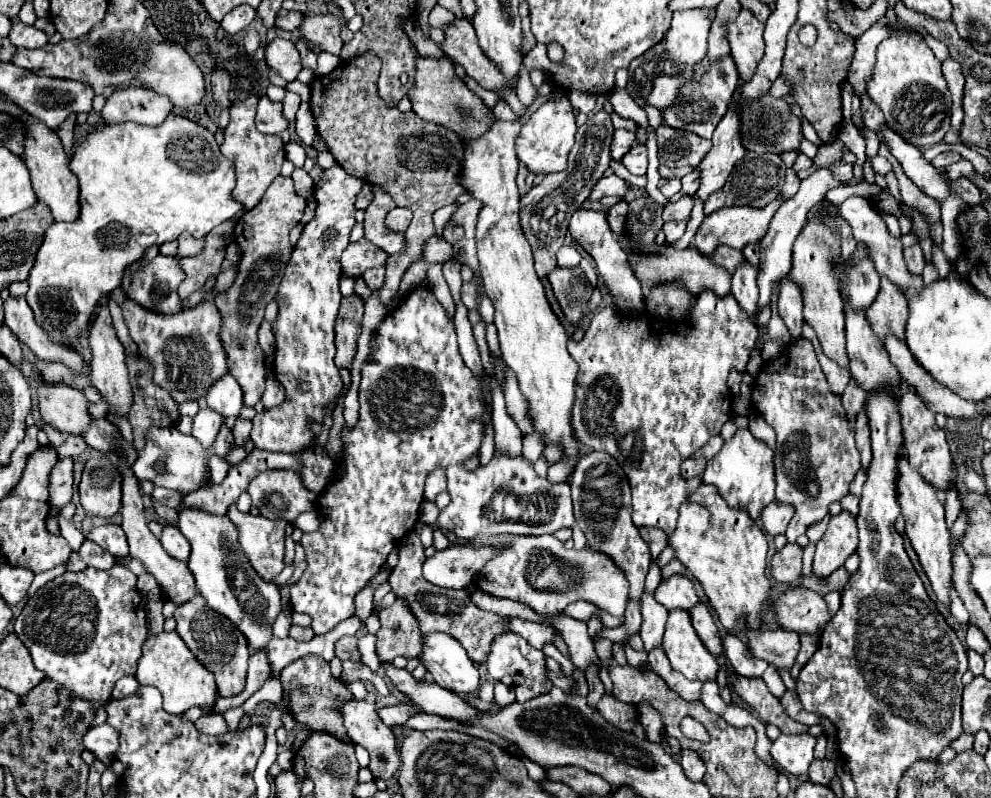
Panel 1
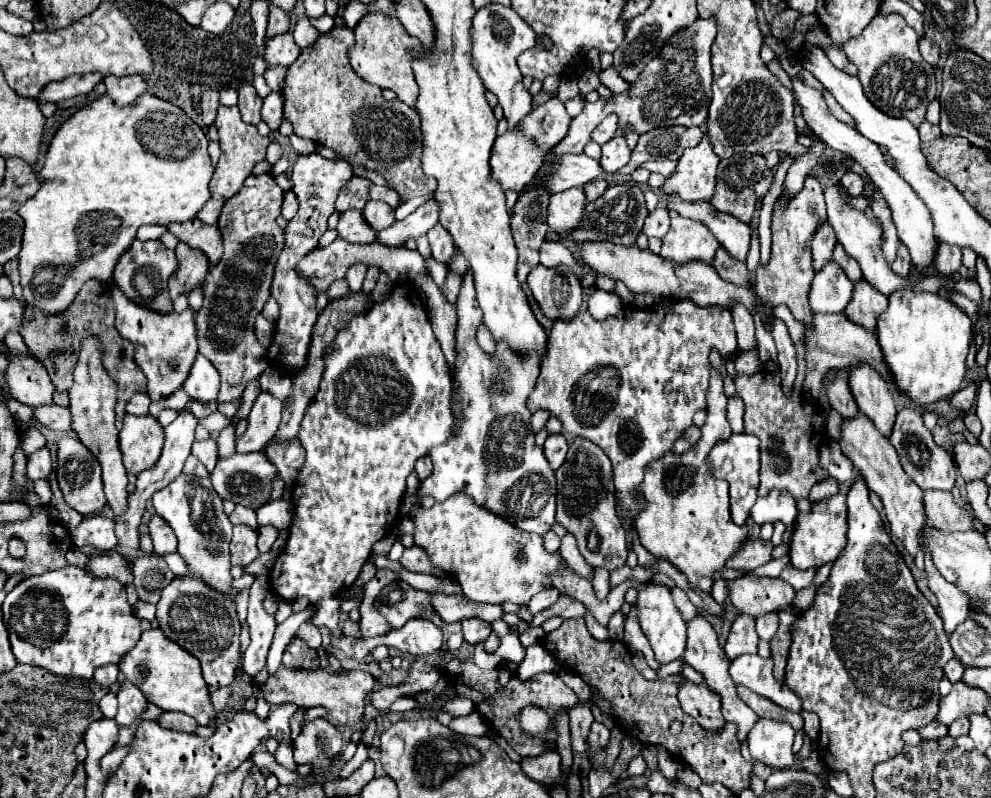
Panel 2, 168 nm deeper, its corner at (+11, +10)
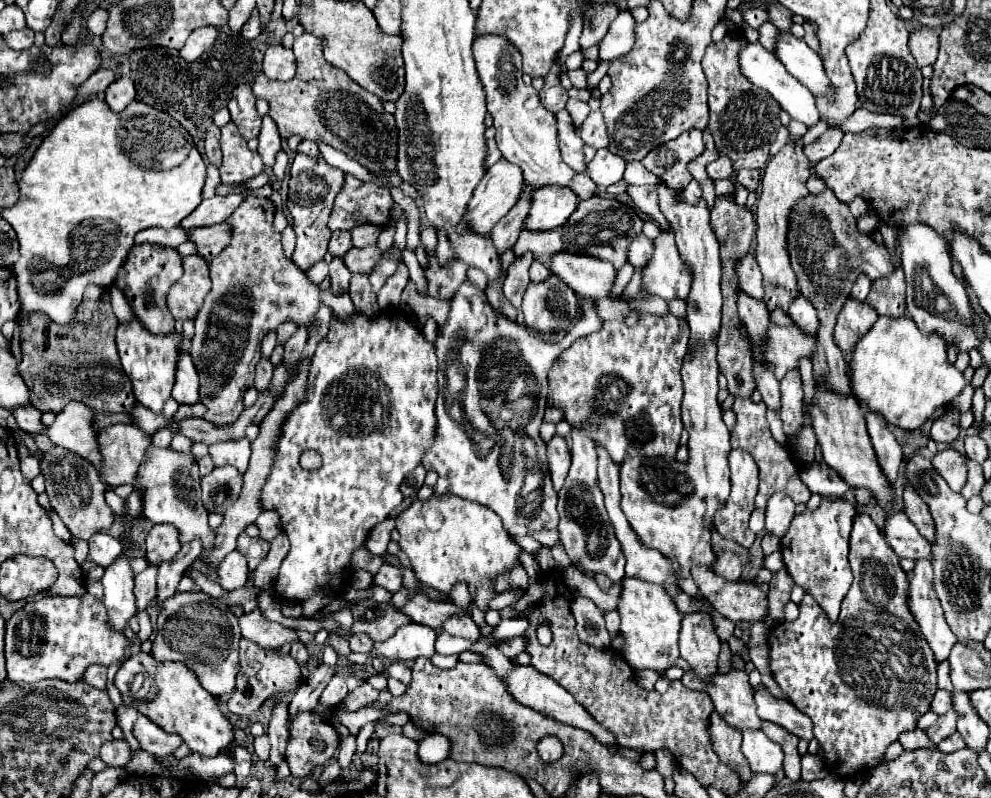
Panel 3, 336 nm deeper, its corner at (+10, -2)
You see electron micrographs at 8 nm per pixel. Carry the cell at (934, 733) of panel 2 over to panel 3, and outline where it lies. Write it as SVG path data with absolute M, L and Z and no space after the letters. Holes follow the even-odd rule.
M913 729L913 731L901 733L901 735L897 737L897 741L899 741L905 749L919 749L919 747L929 747L929 745L933 745L933 743L923 735L921 729Z

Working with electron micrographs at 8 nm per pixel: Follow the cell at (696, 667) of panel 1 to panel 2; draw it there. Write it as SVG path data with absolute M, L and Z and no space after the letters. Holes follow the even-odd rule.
M648 585L646 589L642 589L638 593L638 601L636 601L640 613L640 627L646 633L654 653L656 653L656 661L660 665L666 665L674 659L680 659L684 655L684 647L686 647L686 621L682 619L680 611L676 609L670 589L666 585Z

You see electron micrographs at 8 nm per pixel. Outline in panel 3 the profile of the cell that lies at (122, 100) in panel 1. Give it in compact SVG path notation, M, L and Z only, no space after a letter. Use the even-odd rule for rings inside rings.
M119 77L107 87L105 95L105 101L113 111L123 111L135 99L133 81L129 77Z

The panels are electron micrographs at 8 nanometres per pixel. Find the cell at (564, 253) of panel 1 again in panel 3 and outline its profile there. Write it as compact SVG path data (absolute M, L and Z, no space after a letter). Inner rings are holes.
M533 261L531 269L529 269L529 277L531 277L531 283L541 283L541 281L545 281L549 277L549 269L543 263Z

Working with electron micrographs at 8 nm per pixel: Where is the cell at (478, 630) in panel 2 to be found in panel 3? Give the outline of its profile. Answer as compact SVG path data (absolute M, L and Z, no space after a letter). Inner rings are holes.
M455 615L453 619L447 619L445 627L443 627L449 635L461 635L461 637L469 637L469 639L477 639L479 627L473 623L471 615Z

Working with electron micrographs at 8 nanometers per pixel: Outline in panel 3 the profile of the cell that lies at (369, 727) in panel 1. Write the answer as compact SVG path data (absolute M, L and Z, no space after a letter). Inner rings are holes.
M241 639L239 643L239 657L241 657L241 669L237 675L237 687L233 691L233 695L229 695L227 699L227 707L231 713L239 715L239 717L251 717L253 713L257 713L257 709L263 705L263 701L273 695L275 691L285 691L285 693L295 693L303 679L301 679L301 669L297 665L297 661L287 653L281 655L279 651L269 651L263 647L257 647L257 643Z

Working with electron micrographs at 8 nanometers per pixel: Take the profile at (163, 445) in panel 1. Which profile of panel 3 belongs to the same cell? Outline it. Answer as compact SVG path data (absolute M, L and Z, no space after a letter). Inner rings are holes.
M117 423L99 429L97 443L101 451L101 479L109 487L117 487L135 481L151 439L135 425Z

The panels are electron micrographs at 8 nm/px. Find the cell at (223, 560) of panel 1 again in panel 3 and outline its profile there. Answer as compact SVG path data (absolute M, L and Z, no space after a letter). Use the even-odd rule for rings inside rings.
M149 445L145 459L137 471L135 489L141 491L143 501L143 515L151 523L171 523L181 533L181 543L187 543L195 537L203 541L203 549L209 551L213 547L215 531L207 525L207 509L201 503L201 485L199 485L199 471L197 471L197 459L191 453L179 453L171 447L155 447Z

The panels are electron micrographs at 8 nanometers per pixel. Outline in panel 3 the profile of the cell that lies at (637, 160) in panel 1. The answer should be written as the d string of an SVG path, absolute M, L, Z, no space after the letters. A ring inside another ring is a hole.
M597 149L595 157L589 163L587 175L599 187L609 187L623 177L625 161L619 155L613 155L609 149Z

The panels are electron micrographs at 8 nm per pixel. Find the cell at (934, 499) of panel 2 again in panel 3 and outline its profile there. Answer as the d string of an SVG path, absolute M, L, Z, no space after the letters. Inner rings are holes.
M909 483L905 485L905 491L903 491L903 511L905 515L915 523L915 527L919 529L919 533L933 541L933 533L935 533L935 527L933 527L933 519L931 519L931 513L929 513L929 507L925 505L925 501L913 491L913 487L909 487Z

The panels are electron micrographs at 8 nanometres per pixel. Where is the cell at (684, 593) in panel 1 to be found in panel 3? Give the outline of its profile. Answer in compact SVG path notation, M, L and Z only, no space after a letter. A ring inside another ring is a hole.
M693 613L683 617L679 651L701 681L709 681L717 673L719 645L721 643L715 635L715 627L709 615Z

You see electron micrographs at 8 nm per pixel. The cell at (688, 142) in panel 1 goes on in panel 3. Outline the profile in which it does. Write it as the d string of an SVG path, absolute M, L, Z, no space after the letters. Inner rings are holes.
M683 131L681 137L663 143L649 151L641 161L651 173L655 173L667 187L683 189L691 181L687 165L705 151L701 131Z

